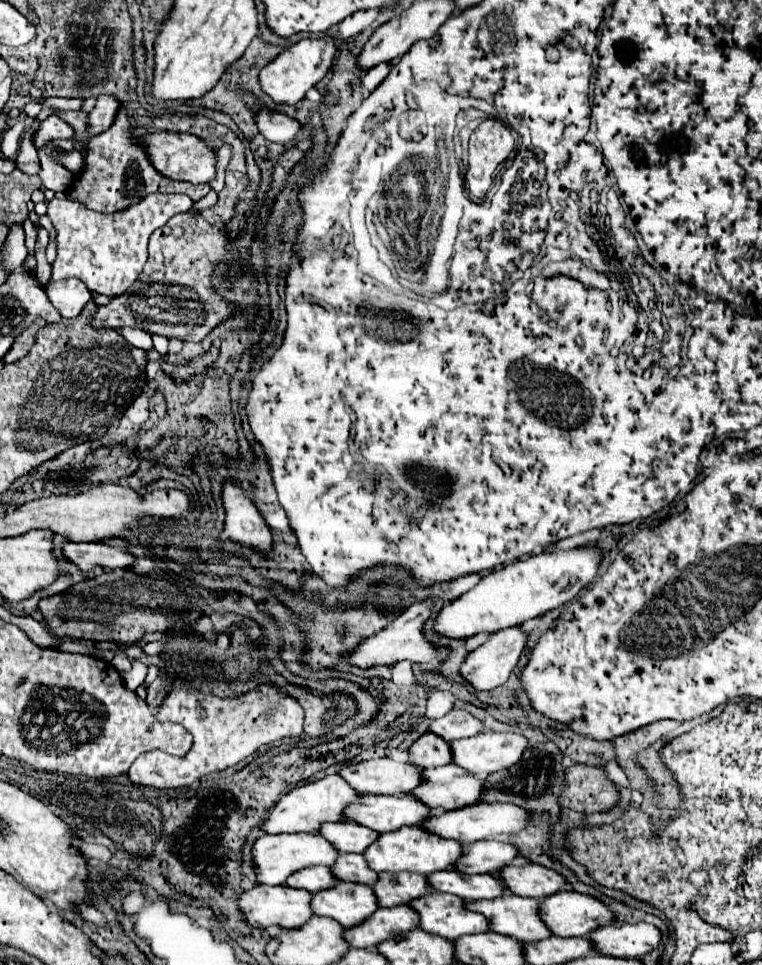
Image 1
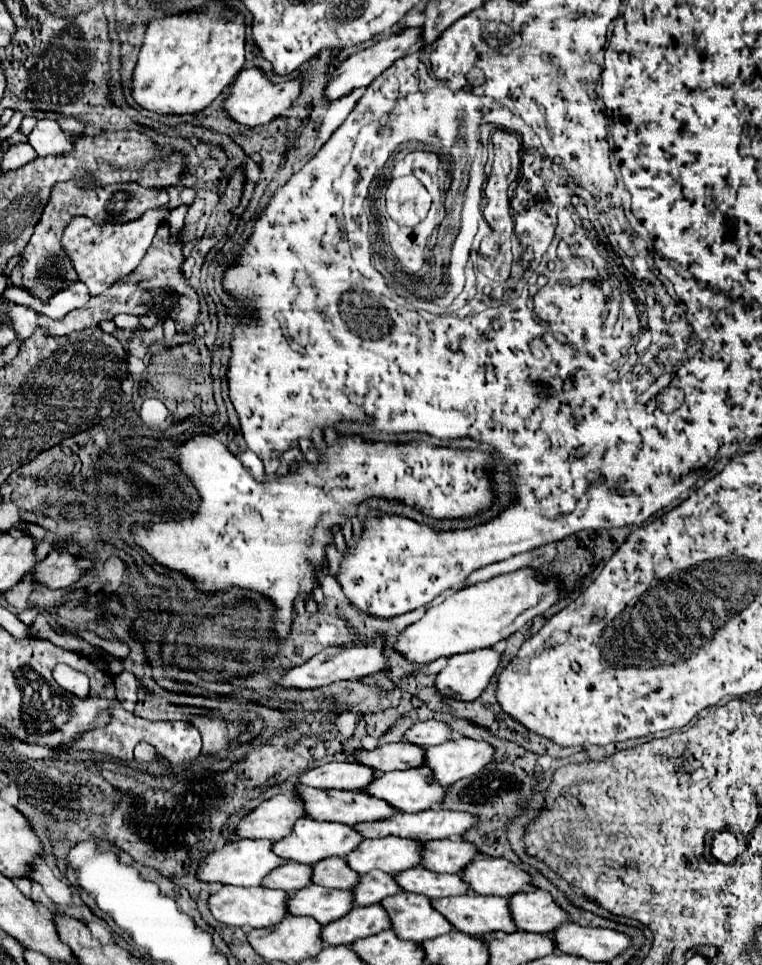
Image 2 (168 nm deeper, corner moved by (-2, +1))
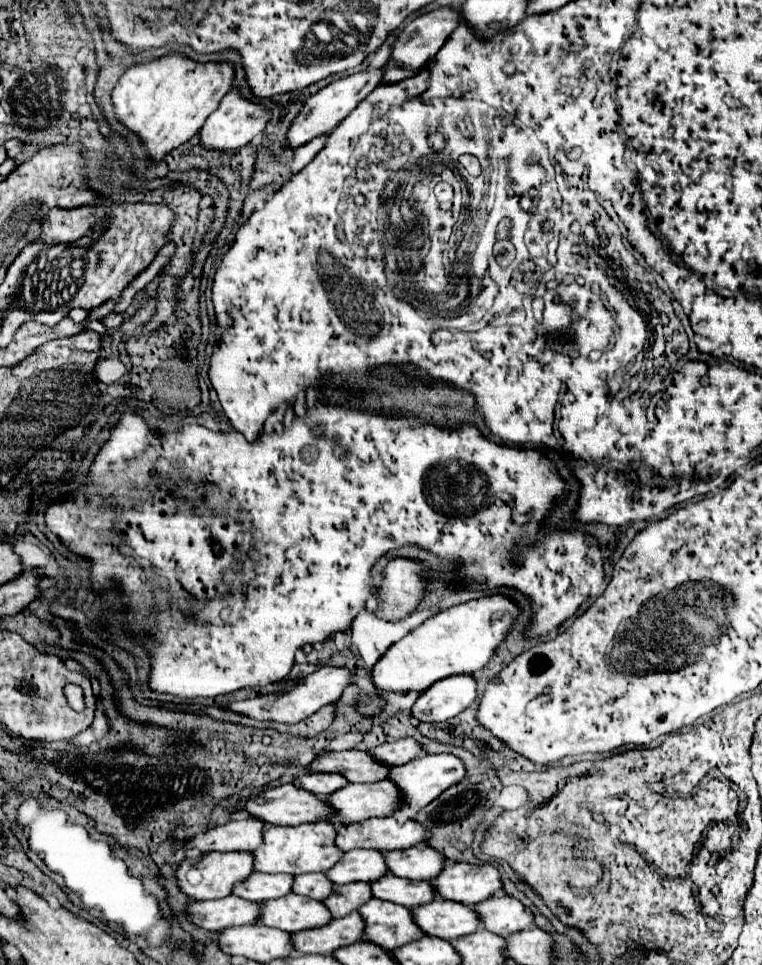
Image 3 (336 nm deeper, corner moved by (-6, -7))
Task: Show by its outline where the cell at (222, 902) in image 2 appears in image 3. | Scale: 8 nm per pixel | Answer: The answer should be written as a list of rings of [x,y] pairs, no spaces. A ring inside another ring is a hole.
[[[232,895],[214,901],[190,903],[188,913],[192,915],[194,925],[208,931],[222,931],[228,927],[256,925],[262,917],[262,905]]]

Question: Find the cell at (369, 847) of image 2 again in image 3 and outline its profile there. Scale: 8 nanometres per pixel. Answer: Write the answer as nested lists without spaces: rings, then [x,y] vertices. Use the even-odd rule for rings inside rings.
[[[354,849],[344,853],[342,861],[334,865],[328,873],[336,885],[352,883],[352,881],[378,881],[388,875],[388,865],[384,861],[384,853],[378,849]]]

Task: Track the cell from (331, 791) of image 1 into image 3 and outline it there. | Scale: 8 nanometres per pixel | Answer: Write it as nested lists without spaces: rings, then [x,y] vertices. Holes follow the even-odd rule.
[[[248,815],[196,835],[186,843],[186,849],[198,847],[200,851],[254,851],[262,845],[264,829],[264,821]]]

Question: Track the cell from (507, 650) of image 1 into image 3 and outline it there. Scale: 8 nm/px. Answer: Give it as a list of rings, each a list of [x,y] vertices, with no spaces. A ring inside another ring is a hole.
[[[472,675],[444,677],[418,697],[412,717],[418,721],[448,721],[474,703],[476,687]]]

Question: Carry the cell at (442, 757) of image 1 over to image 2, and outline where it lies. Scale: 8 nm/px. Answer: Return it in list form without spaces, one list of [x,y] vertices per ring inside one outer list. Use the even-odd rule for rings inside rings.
[[[400,741],[400,743],[380,745],[372,751],[358,749],[354,751],[354,759],[356,763],[366,765],[378,773],[386,773],[394,769],[412,769],[412,767],[422,765],[424,749],[408,741]]]

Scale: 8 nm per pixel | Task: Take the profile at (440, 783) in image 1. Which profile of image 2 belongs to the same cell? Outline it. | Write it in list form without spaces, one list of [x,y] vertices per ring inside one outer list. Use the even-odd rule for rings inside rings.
[[[428,767],[406,769],[400,773],[388,771],[358,791],[388,801],[388,805],[392,805],[396,811],[418,813],[430,807],[438,807],[446,795],[446,789],[428,779],[428,773]]]

